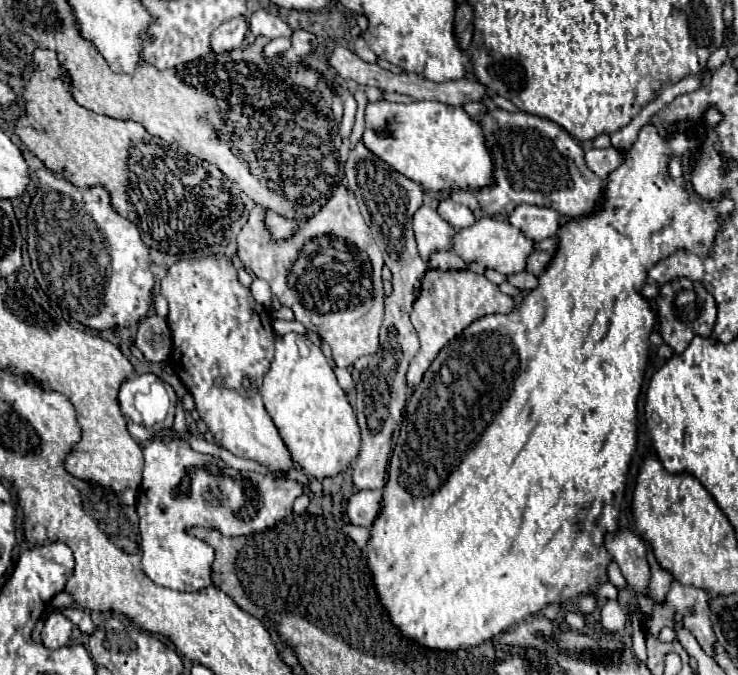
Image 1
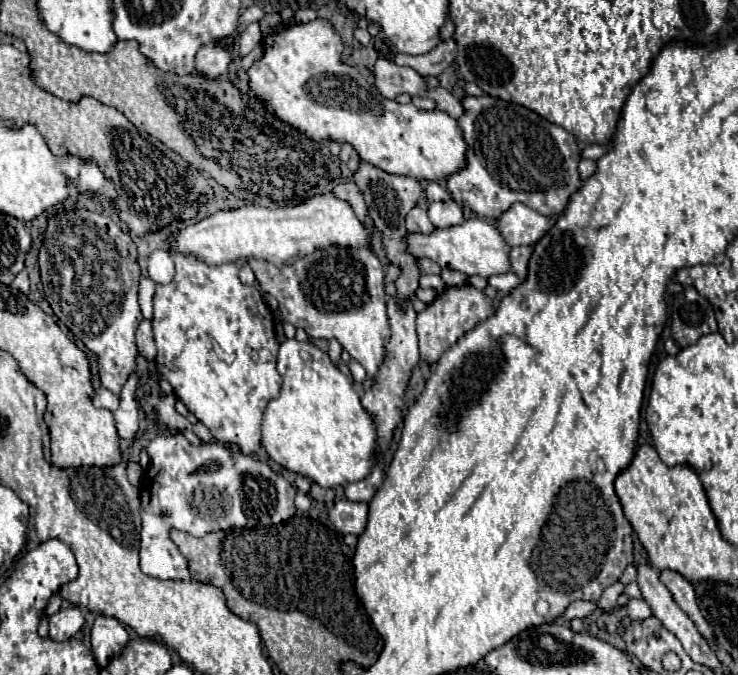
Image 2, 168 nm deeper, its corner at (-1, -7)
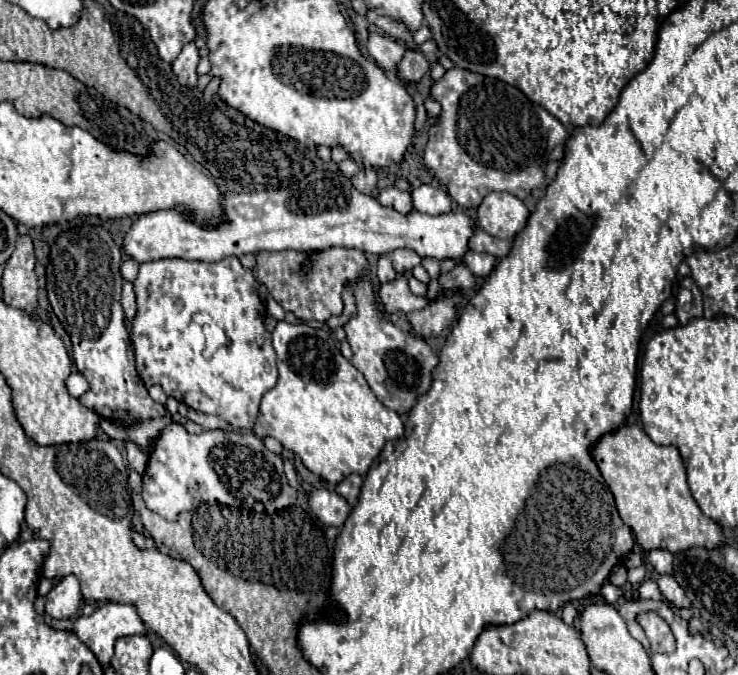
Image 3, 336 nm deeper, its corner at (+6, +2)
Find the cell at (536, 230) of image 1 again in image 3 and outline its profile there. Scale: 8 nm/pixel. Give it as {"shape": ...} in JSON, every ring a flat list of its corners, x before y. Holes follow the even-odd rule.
{"shape":[[489,193,477,209,477,223,499,239,513,239,527,223,529,209,511,193]]}

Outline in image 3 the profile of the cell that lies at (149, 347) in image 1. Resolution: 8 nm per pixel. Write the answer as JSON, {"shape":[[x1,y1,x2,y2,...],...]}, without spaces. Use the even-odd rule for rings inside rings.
{"shape":[[125,281,127,285,123,285,123,295,121,295,121,305,125,311,125,317,131,321,137,315,137,303,135,303,135,289,133,285,129,285,129,281]]}

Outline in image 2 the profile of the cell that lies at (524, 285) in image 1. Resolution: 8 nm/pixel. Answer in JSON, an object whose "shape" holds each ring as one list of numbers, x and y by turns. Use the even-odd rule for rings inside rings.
{"shape":[[504,272,504,274,496,274,496,276,490,276,490,278,488,278,488,286,496,288,496,290,500,290,500,292,504,292,504,294,512,292,520,282,522,282,522,280,516,278,516,274,512,274,512,272]]}

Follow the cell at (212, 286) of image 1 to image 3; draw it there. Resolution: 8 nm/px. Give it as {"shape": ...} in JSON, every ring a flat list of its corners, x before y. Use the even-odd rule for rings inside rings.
{"shape":[[227,257,225,261,205,263,205,261,187,261,187,259,159,259,141,263,135,285,137,293,137,315,131,323,131,345,135,349,137,373,143,379,145,387,159,383,167,395,175,397,187,407,217,415,225,419,231,429,251,429,257,419,259,401,265,391,273,389,277,383,277,365,275,351,271,345,271,333,265,329,265,305,259,297,259,281,245,269,237,257],[195,313,209,313,211,319,221,325,227,333,227,345,221,347,211,359,203,357,205,337,201,325,195,323]]}

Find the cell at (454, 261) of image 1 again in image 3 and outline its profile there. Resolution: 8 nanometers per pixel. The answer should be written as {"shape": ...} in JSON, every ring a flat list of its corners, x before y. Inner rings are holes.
{"shape":[[395,249,393,253,387,255,393,263,393,269,397,273,403,271,411,271,413,267,417,267,421,263,421,257,417,257,417,253,413,253,413,249]]}

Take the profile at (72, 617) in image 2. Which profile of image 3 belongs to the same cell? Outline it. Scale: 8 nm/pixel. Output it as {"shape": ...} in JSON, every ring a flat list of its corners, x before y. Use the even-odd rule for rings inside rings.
{"shape":[[69,575,61,579,45,597,45,613,53,619,71,619,79,605,81,605,81,591,79,591,79,581,77,577]]}

